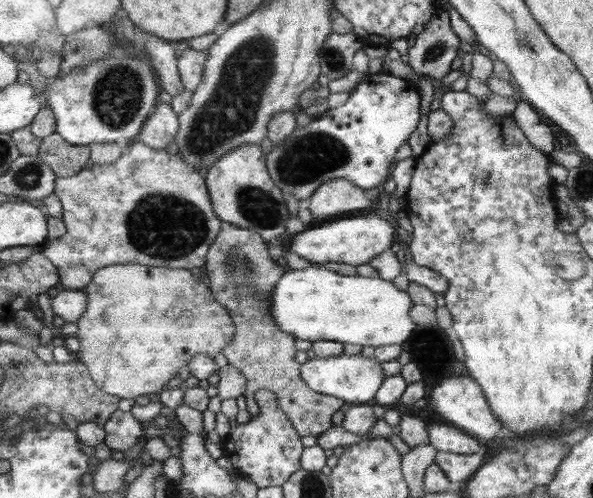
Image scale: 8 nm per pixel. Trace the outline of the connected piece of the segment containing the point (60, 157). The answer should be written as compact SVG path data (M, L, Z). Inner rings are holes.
M58 133L41 139L39 159L48 164L56 177L78 174L90 160L88 145L76 146L66 142Z

